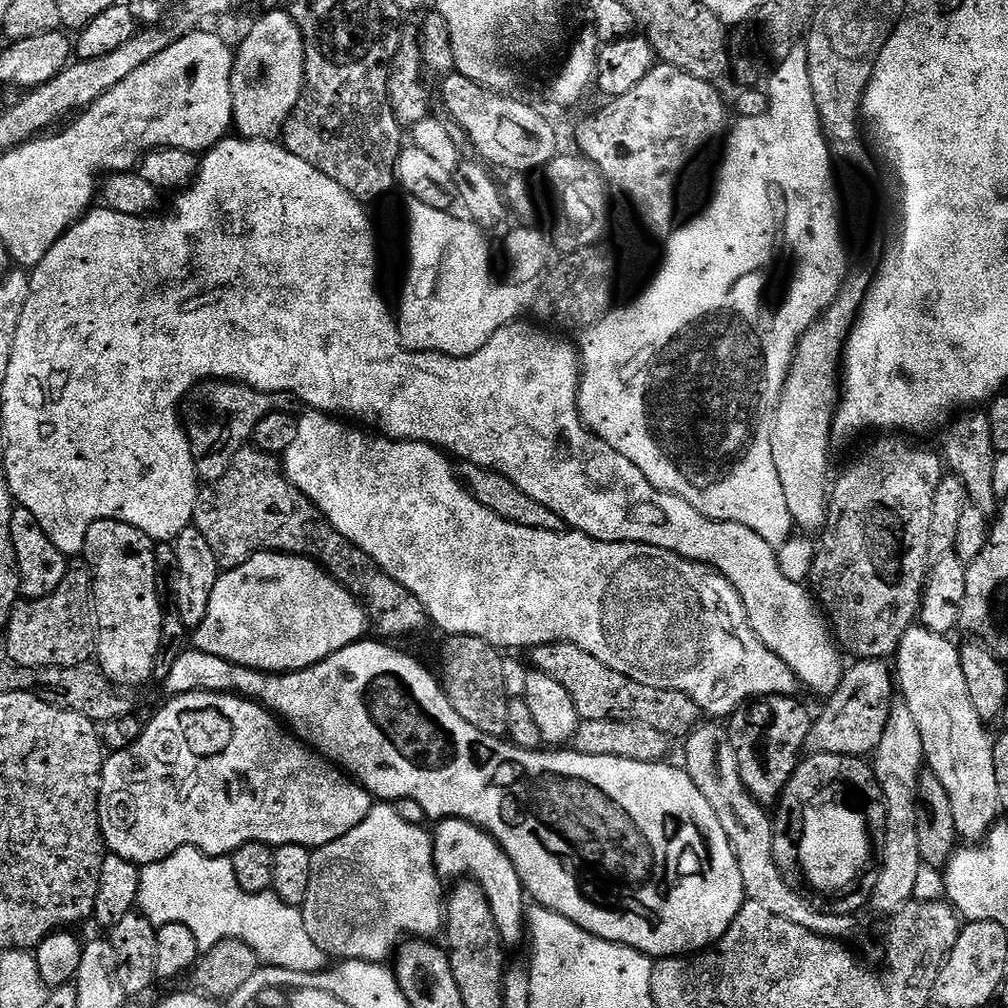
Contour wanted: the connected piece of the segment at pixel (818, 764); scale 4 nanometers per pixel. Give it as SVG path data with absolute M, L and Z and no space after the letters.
M817 752L805 755L801 759L800 765L794 770L790 782L786 782L784 792L775 805L772 822L772 829L774 830L774 862L778 866L782 878L786 878L786 882L791 888L799 889L800 884L802 884L800 839L804 833L804 813L808 811L810 805L817 799L815 796L823 788L828 788L831 784L838 783L839 780L845 780L846 783L853 784L866 799L876 800L869 808L866 808L866 818L873 829L882 830L885 826L887 808L881 800L880 784L877 782L873 765L867 759L859 756L818 754Z

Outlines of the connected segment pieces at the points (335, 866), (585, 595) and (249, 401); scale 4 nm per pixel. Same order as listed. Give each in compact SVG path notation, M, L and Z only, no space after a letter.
M388 802L377 803L370 810L370 814L366 814L366 818L362 822L358 822L358 826L354 826L354 830L350 830L350 834L342 834L342 838L313 851L310 890L306 894L306 902L302 905L306 933L310 934L310 937L314 940L314 945L318 946L318 950L324 952L328 958L335 958L340 962L369 960L371 964L379 964L387 961L405 938L432 940L436 938L439 932L441 935L446 924L446 888L443 888L443 886L445 887L442 878L436 872L434 850L432 849L432 832L429 829L424 829L424 826L420 824L411 824L406 818L402 818L399 807Z
M305 411L305 416L299 417L298 435L290 445L290 450L282 453L284 475L306 498L312 500L313 506L324 515L336 532L342 534L365 556L369 556L386 574L390 574L406 590L410 590L424 608L428 609L428 617L433 625L444 631L448 636L473 636L490 642L495 648L525 648L531 650L539 644L573 644L598 658L610 670L618 670L618 674L626 674L634 682L642 682L642 686L654 686L658 690L678 690L690 698L694 698L703 713L712 718L728 718L740 707L757 696L796 696L802 685L796 679L794 670L778 658L758 638L758 634L748 621L742 598L738 590L722 573L707 564L697 564L695 560L687 560L685 556L676 556L670 550L662 550L658 546L639 544L638 542L602 542L585 532L561 530L547 532L541 528L531 528L510 522L487 508L482 501L468 491L463 479L458 475L458 468L451 464L449 453L441 450L435 444L424 443L421 440L393 440L391 436L373 434L360 426L353 426L335 415Z
M202 380L188 393L182 405L182 419L188 430L188 441L196 475L201 481L221 480L230 470L234 454L252 439L252 431L266 414L291 409L291 392L263 392L236 380Z

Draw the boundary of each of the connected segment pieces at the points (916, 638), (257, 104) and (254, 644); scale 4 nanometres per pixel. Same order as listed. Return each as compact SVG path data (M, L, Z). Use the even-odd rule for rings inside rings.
M913 626L902 638L900 649L894 657L894 676L898 681L898 692L908 709L914 714L918 730L922 734L924 759L927 767L938 774L938 782L946 786L950 794L950 806L954 809L957 833L965 841L980 842L985 839L992 825L1001 819L1002 809L998 798L998 774L994 774L994 736L987 732L986 723L979 716L971 701L960 661L960 648L952 645L947 636L939 636L922 626Z
M291 11L268 12L252 29L248 32L248 37L237 47L234 52L232 62L232 123L235 131L245 140L270 140L279 137L284 131L284 123L290 118L292 111L296 109L296 104L300 101L300 95L304 93L304 36L300 33L300 27L294 22Z
M263 551L257 552L245 564L229 567L221 575L220 580L214 586L214 594L210 598L206 618L191 633L190 640L195 648L203 652L214 654L223 660L229 660L235 664L241 664L247 668L259 668L262 672L275 673L277 670L299 670L302 668L313 668L318 662L322 662L328 656L333 656L338 650L342 650L351 644L365 639L364 627L369 627L370 621L364 605L336 579L335 575L329 574L315 559L307 556L293 556L282 552Z

